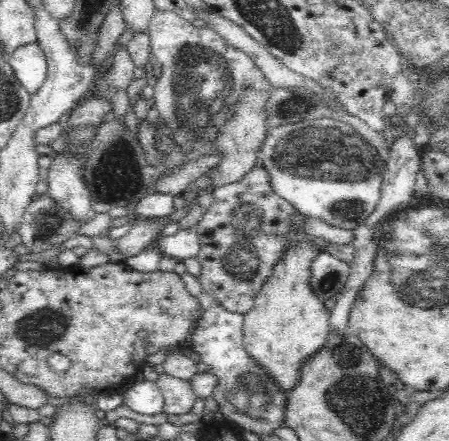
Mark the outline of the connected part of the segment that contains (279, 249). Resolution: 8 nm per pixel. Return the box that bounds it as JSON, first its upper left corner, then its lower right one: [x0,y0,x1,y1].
[196,168,330,398]

